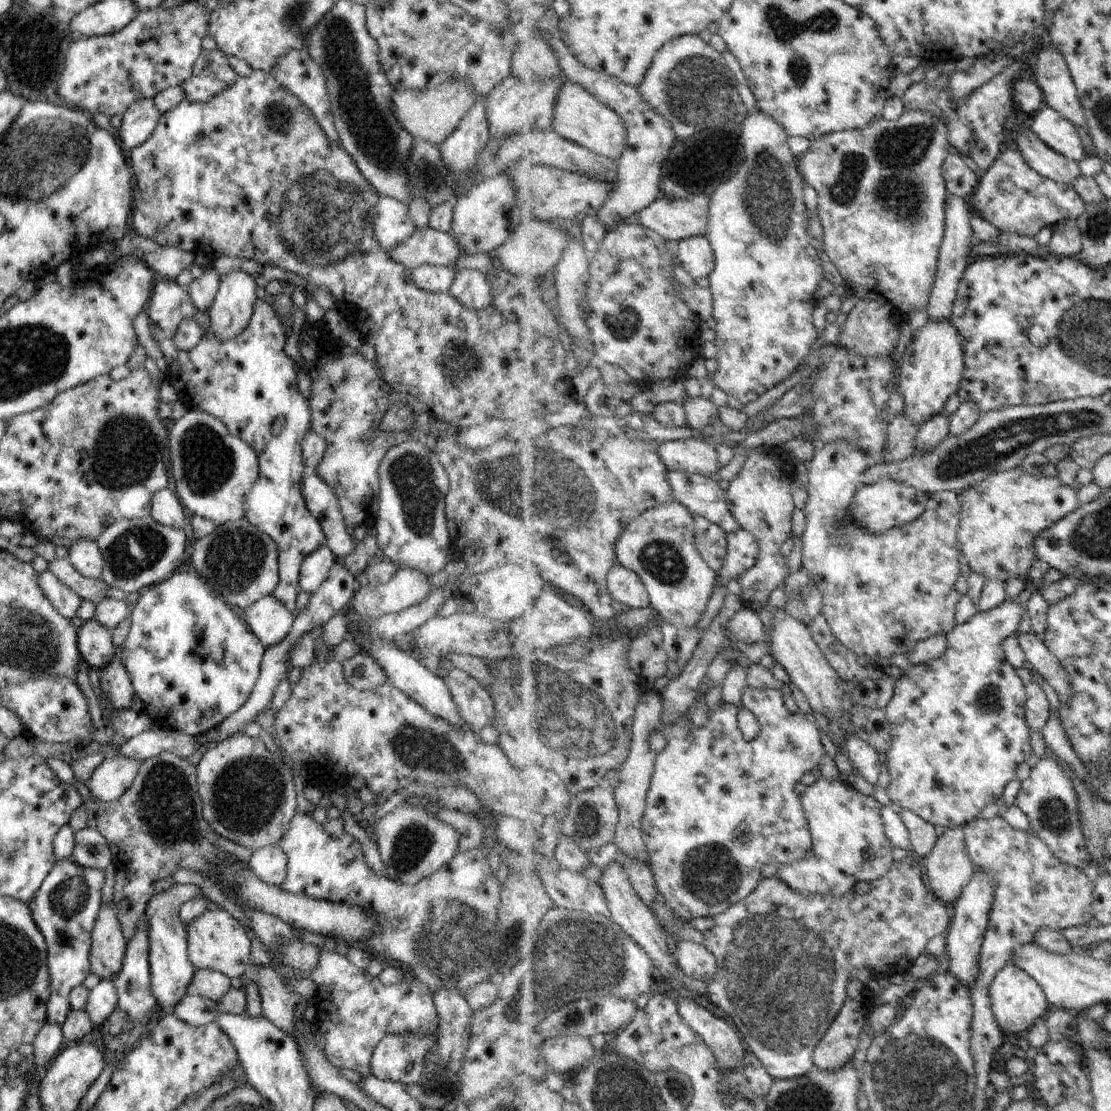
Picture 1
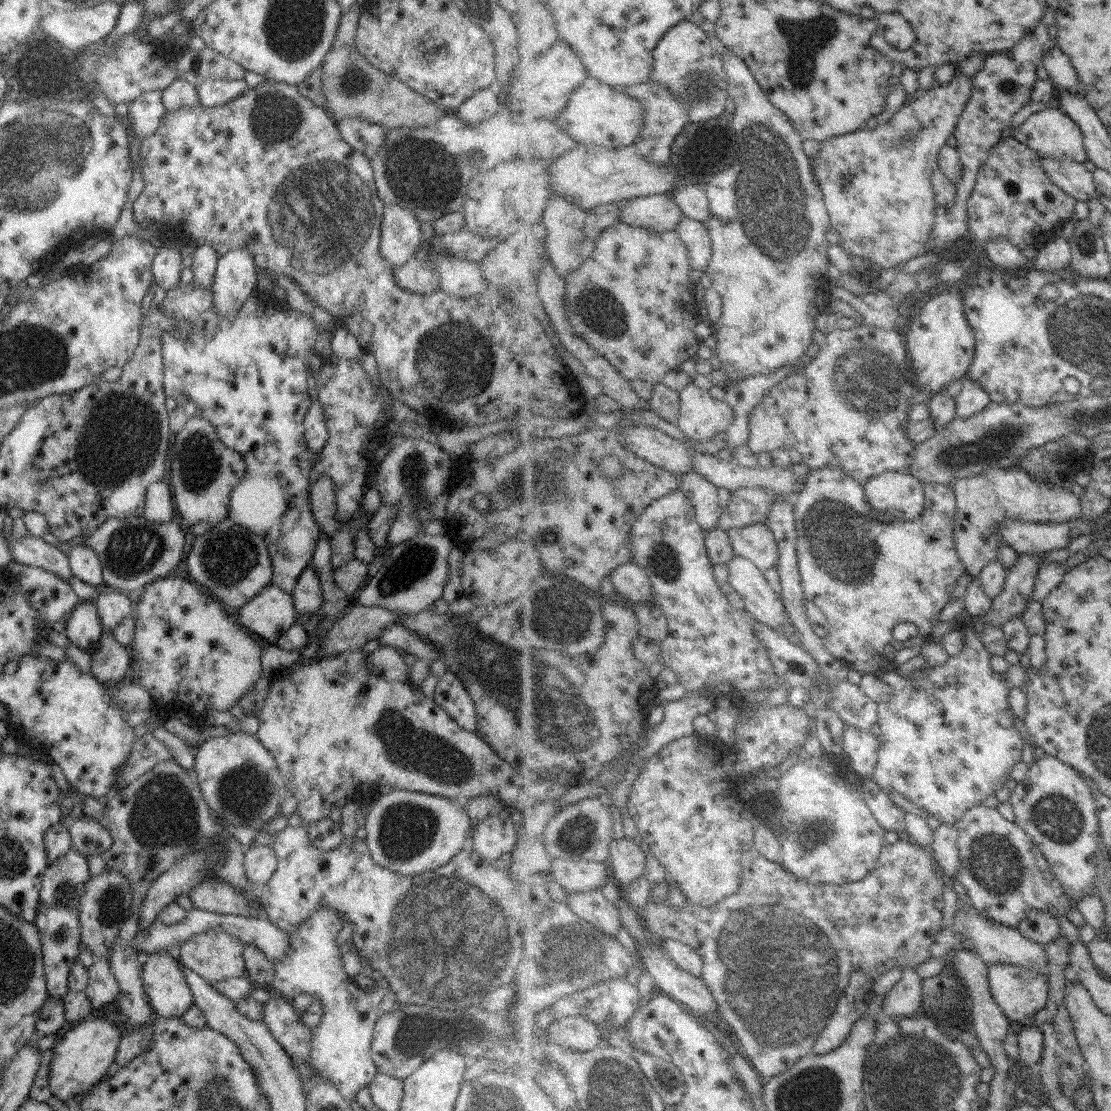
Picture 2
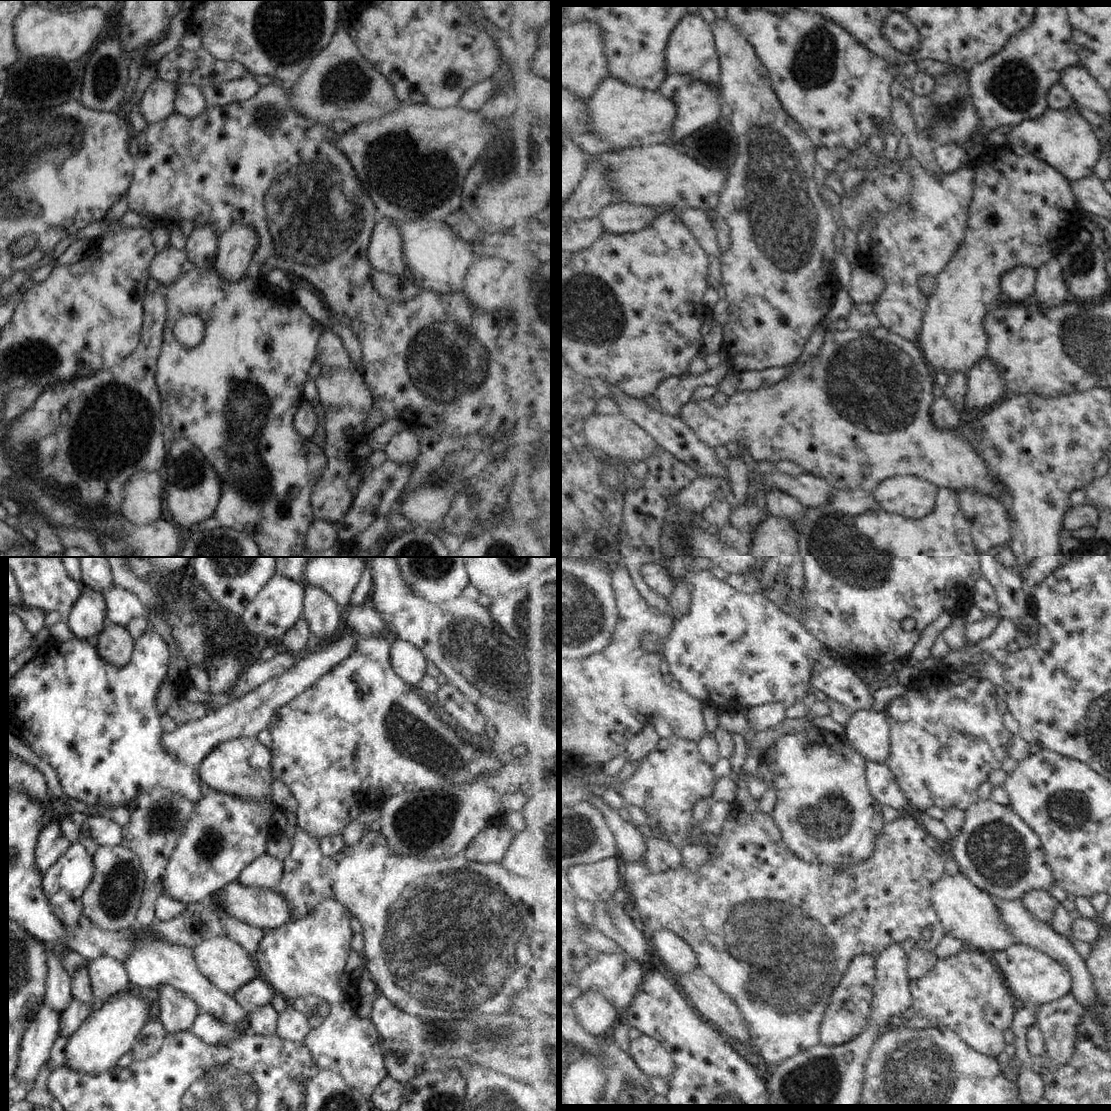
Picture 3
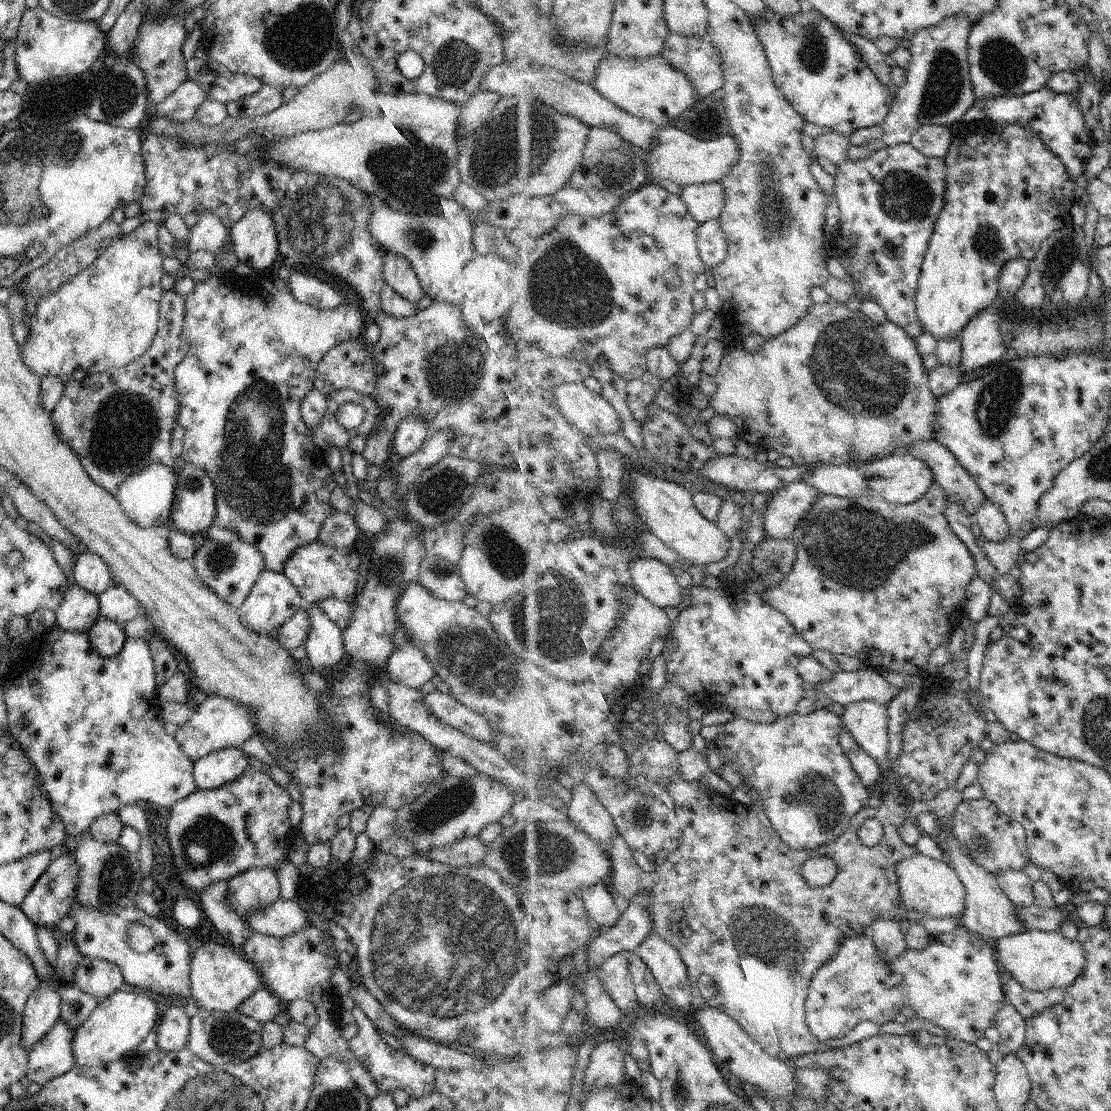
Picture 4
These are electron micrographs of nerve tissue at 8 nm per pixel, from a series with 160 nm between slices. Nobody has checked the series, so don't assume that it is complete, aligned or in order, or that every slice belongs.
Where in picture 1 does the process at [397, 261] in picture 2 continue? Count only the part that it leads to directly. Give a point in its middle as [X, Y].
[392, 224]

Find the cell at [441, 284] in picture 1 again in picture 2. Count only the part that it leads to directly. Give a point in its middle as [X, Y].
[418, 275]

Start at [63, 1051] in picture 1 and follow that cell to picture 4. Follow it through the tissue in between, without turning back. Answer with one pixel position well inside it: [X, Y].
[120, 1021]

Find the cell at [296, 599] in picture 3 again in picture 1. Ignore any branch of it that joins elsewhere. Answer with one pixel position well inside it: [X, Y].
[268, 620]

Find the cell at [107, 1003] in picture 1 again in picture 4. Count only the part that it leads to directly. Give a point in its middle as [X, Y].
[100, 980]

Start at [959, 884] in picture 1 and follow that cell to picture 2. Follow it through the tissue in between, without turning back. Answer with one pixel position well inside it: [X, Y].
[947, 844]

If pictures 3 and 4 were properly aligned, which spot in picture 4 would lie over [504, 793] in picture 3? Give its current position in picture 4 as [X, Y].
[499, 801]

